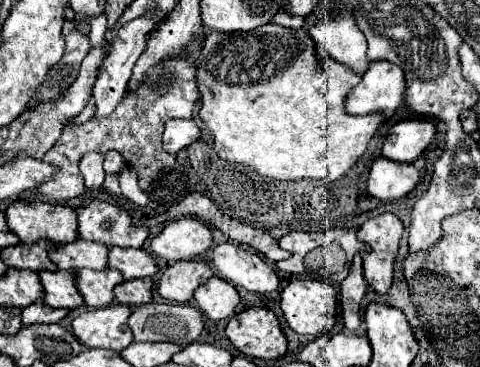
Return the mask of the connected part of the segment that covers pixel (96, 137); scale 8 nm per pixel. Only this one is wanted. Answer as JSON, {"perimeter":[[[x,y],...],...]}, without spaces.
{"perimeter":[[[182,57],[170,59],[168,63],[164,63],[164,67],[156,67],[148,83],[144,83],[144,87],[138,87],[136,95],[126,93],[112,115],[104,119],[90,119],[82,125],[64,127],[60,139],[44,155],[44,161],[50,161],[52,165],[60,165],[62,173],[54,175],[48,183],[40,185],[38,191],[50,201],[78,197],[82,193],[82,175],[78,171],[78,163],[82,155],[88,151],[106,153],[110,149],[120,151],[126,163],[138,169],[140,187],[146,191],[150,181],[155,179],[164,167],[172,165],[176,159],[174,155],[166,153],[162,147],[162,133],[166,119],[172,117],[190,119],[196,99],[198,99],[198,85],[196,85],[196,69],[192,59],[182,59]]]}

